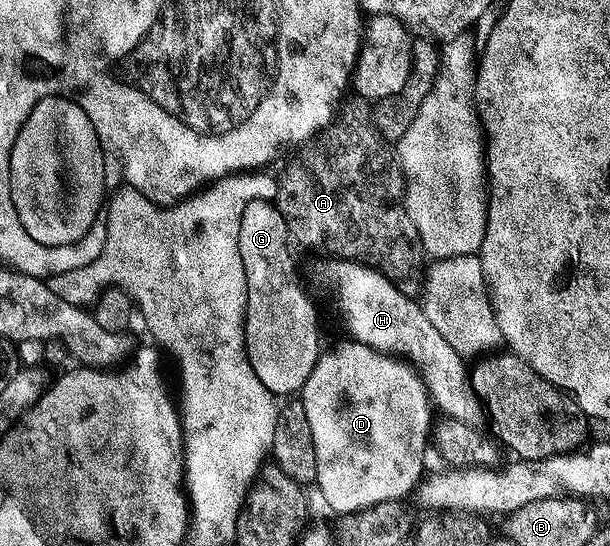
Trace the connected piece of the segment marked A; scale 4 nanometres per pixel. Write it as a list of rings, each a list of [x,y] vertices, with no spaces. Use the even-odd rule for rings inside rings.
[[[357,96],[347,97],[336,120],[327,129],[326,138],[321,138],[322,142],[318,142],[314,150],[306,150],[306,154],[290,166],[290,174],[282,178],[282,214],[286,214],[286,222],[290,222],[290,230],[294,230],[294,238],[306,242],[306,246],[318,246],[318,250],[330,250],[339,263],[369,266],[407,295],[417,295],[424,274],[424,251],[416,224],[412,224],[406,214],[406,179],[402,177],[402,167],[396,161],[395,151],[374,126],[371,103]]]

